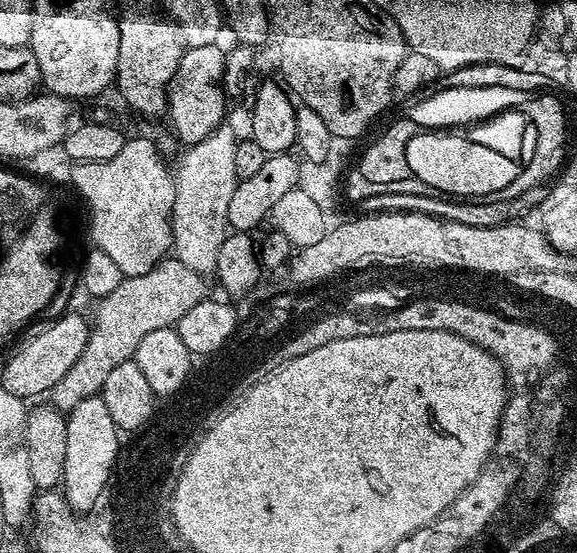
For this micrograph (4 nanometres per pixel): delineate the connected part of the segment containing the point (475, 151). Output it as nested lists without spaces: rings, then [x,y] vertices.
[[[473,137],[466,142],[458,142],[458,138],[414,138],[410,142],[410,166],[426,178],[426,182],[434,182],[434,186],[442,186],[442,190],[462,190],[462,195],[478,194],[482,190],[498,190],[498,186],[506,186],[510,178],[519,169],[519,163],[513,157],[494,154],[494,150],[482,150],[482,146],[474,143]]]

